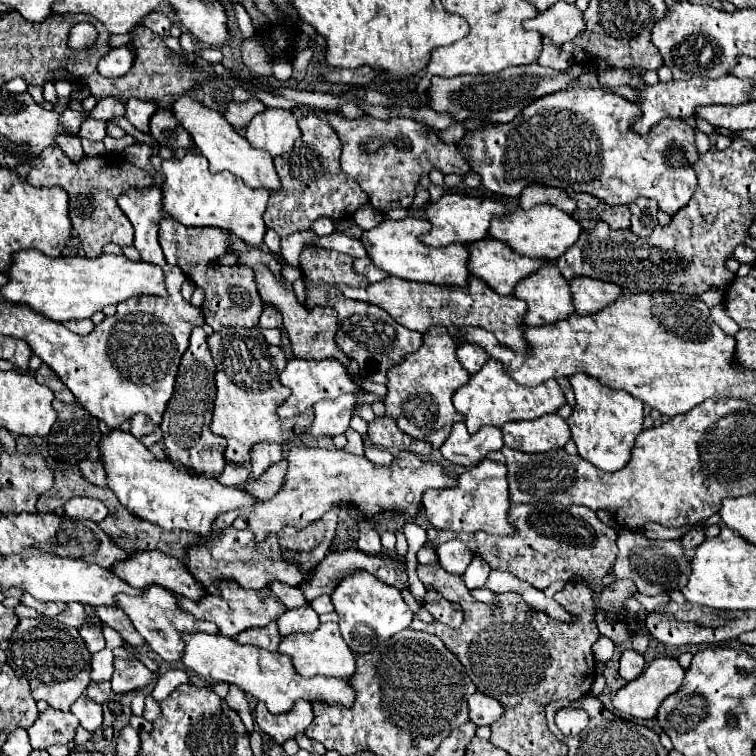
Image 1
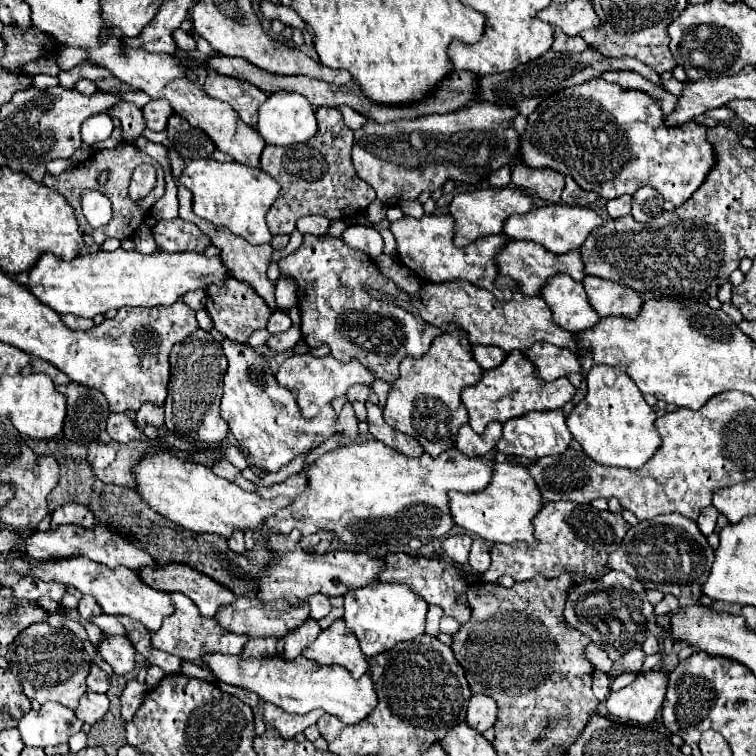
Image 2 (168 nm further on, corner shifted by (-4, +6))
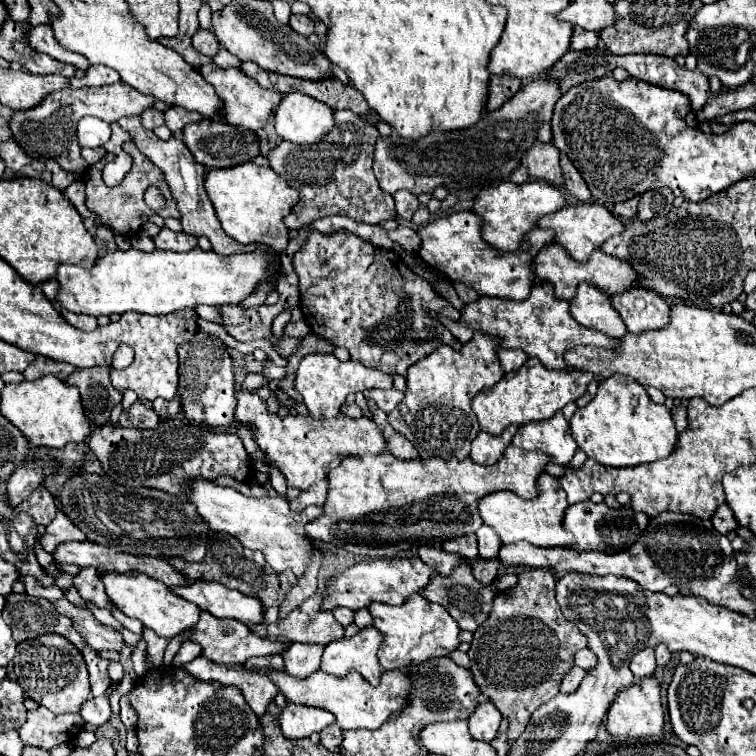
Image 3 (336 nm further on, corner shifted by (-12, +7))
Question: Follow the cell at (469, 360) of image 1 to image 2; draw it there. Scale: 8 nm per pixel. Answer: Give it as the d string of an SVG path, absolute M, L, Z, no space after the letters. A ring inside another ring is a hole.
M490 345L472 347L472 353L474 353L474 359L478 361L478 365L480 365L484 371L496 369L496 367L502 365L502 361L506 359L506 353L504 353L500 347L490 347Z

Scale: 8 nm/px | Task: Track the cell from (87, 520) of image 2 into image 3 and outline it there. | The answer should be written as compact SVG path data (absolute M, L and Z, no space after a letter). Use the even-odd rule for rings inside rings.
M60 510L56 518L46 526L46 534L40 538L40 544L46 552L52 554L56 546L66 540L86 540L86 534L76 524L72 524L72 520L68 520L68 516L64 516L64 512Z

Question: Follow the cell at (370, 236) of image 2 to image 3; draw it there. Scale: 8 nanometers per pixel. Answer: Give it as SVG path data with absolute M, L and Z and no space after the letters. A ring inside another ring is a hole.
M398 226L396 230L390 230L390 232L388 232L388 238L390 238L394 244L404 246L408 252L418 252L420 238L418 238L418 234L416 234L416 230L414 230L414 228Z

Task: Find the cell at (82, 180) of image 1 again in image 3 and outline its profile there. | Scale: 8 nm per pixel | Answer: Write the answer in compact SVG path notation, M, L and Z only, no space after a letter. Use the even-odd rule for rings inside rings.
M128 142L128 144L124 144L122 148L124 148L124 152L128 152L128 154L132 156L132 170L126 174L126 178L124 178L116 188L108 188L108 186L102 182L102 168L106 166L106 162L110 162L110 160L116 158L114 154L106 154L100 162L96 162L94 166L90 166L88 172L84 172L84 176L82 176L82 180L84 180L84 184L86 184L86 208L92 210L92 212L98 216L100 226L106 226L106 228L110 228L110 230L114 230L116 234L126 236L126 238L136 236L136 234L140 232L142 224L146 224L148 218L150 218L152 214L156 214L156 212L154 212L152 208L148 208L146 202L144 202L144 192L146 192L150 186L158 186L158 190L160 190L162 196L166 198L166 206L164 206L162 212L158 212L158 214L162 214L162 218L168 218L168 216L180 218L180 214L178 214L178 210L176 210L176 204L174 204L174 198L172 198L172 192L168 190L168 184L166 184L166 180L164 180L162 170L160 170L156 164L152 164L152 162L136 148L134 142Z

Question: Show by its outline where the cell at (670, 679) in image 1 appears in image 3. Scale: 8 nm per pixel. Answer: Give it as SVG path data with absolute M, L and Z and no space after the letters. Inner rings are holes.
M650 676L644 680L638 680L636 684L624 688L606 714L606 726L610 734L614 734L618 740L648 740L652 736L658 736L664 726L664 710L660 700L660 682Z

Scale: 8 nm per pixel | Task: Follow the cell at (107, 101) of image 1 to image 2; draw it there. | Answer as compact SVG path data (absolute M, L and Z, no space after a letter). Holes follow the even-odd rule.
M122 101L122 103L116 105L114 109L110 109L108 115L110 115L110 117L118 117L118 119L122 121L124 142L134 143L134 141L142 135L142 131L146 129L142 109L138 109L134 103Z

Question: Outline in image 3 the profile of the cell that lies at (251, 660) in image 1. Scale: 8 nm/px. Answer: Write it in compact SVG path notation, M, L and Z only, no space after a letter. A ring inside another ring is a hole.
M268 670L266 676L278 686L278 690L286 696L288 702L328 710L336 716L338 726L344 730L348 730L348 728L368 728L368 730L380 728L392 712L400 712L400 708L404 708L404 700L408 696L408 676L402 670L382 672L378 686L368 684L354 670L350 670L346 676L328 676L328 672L316 670L308 678L302 678L302 680L290 676L286 670Z

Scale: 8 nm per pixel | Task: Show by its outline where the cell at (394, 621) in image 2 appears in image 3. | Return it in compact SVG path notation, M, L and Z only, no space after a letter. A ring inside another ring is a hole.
M412 594L400 606L390 606L382 602L368 604L368 612L372 616L372 626L384 636L378 648L378 660L384 670L396 670L408 666L410 662L424 662L430 658L446 656L448 652L458 648L460 628L456 620L440 604L424 600L420 594Z

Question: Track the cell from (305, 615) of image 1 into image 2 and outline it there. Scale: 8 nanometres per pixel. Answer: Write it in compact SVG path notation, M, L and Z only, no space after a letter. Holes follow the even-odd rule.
M310 619L308 623L304 623L300 629L288 633L284 637L284 653L282 657L288 661L294 661L298 655L302 655L302 651L312 645L312 641L320 635L320 625L316 619Z

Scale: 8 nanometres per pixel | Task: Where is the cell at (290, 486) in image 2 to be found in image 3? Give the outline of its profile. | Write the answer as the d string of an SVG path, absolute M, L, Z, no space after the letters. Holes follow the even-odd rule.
M320 480L320 482L316 482L316 484L312 484L312 488L302 490L300 496L290 502L290 508L298 512L298 510L302 510L302 508L306 508L306 506L310 506L310 504L322 506L324 500L326 500L326 492L328 492L328 482L326 482L326 480Z

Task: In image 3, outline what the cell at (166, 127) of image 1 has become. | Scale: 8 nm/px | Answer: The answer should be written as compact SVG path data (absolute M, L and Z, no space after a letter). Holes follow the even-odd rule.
M208 118L194 122L194 124L186 124L182 130L182 140L188 146L188 150L192 152L192 156L208 168L230 168L230 166L248 162L250 158L260 154L256 134L244 132L232 124L224 124L224 122L208 120Z

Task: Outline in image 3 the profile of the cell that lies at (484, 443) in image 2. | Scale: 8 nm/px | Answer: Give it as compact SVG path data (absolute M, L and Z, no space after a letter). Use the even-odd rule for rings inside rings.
M508 426L500 436L492 436L486 432L478 432L476 440L472 442L472 450L470 450L470 458L476 464L496 464L496 460L500 460L504 448L512 442L512 436L516 434L516 426Z

